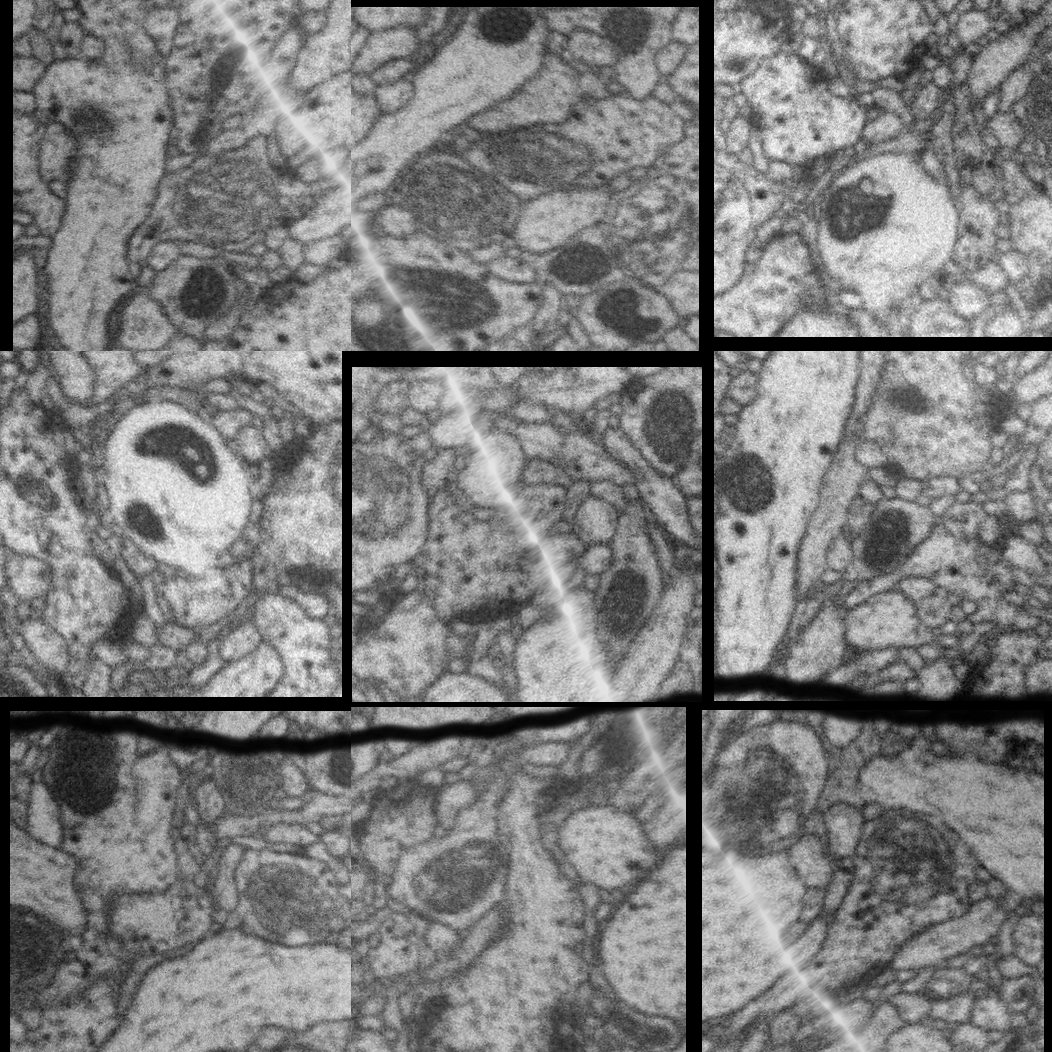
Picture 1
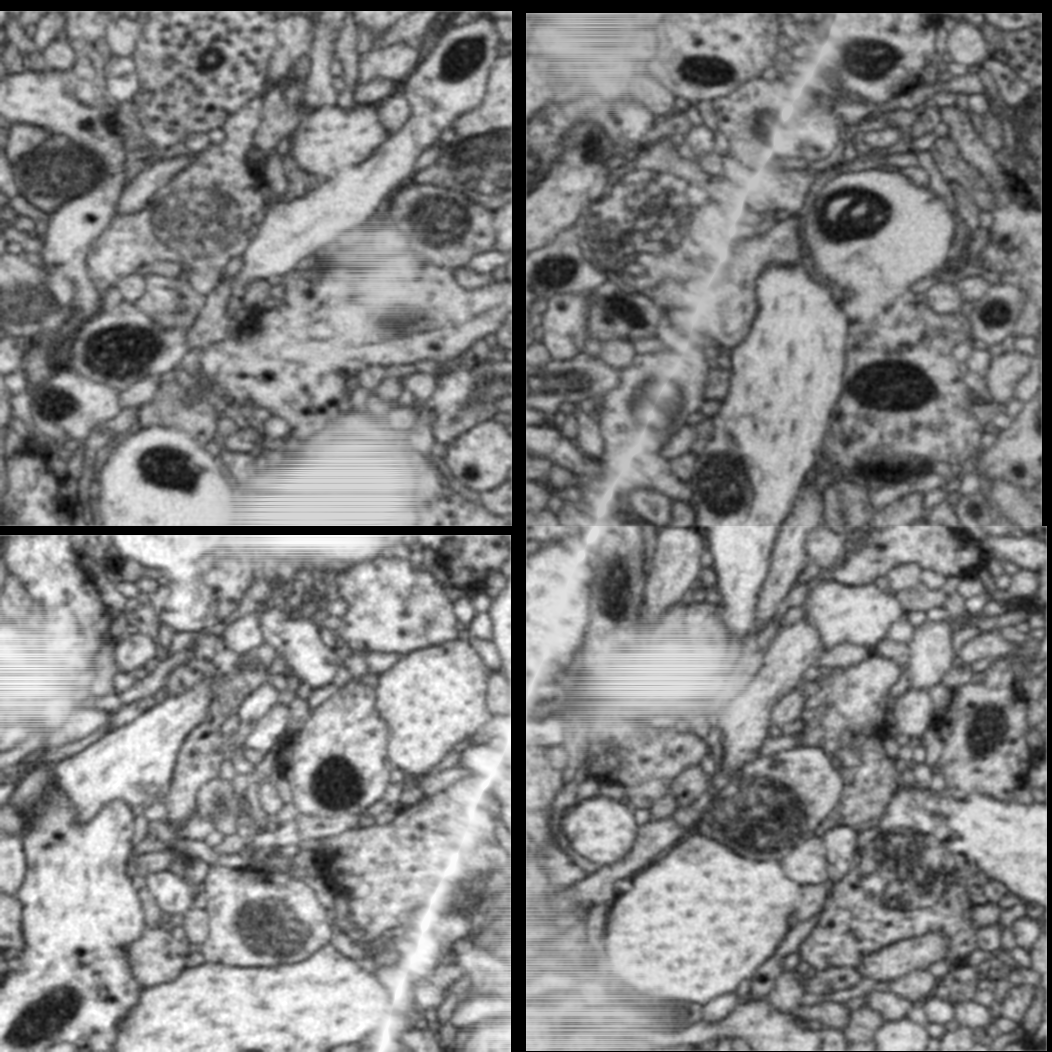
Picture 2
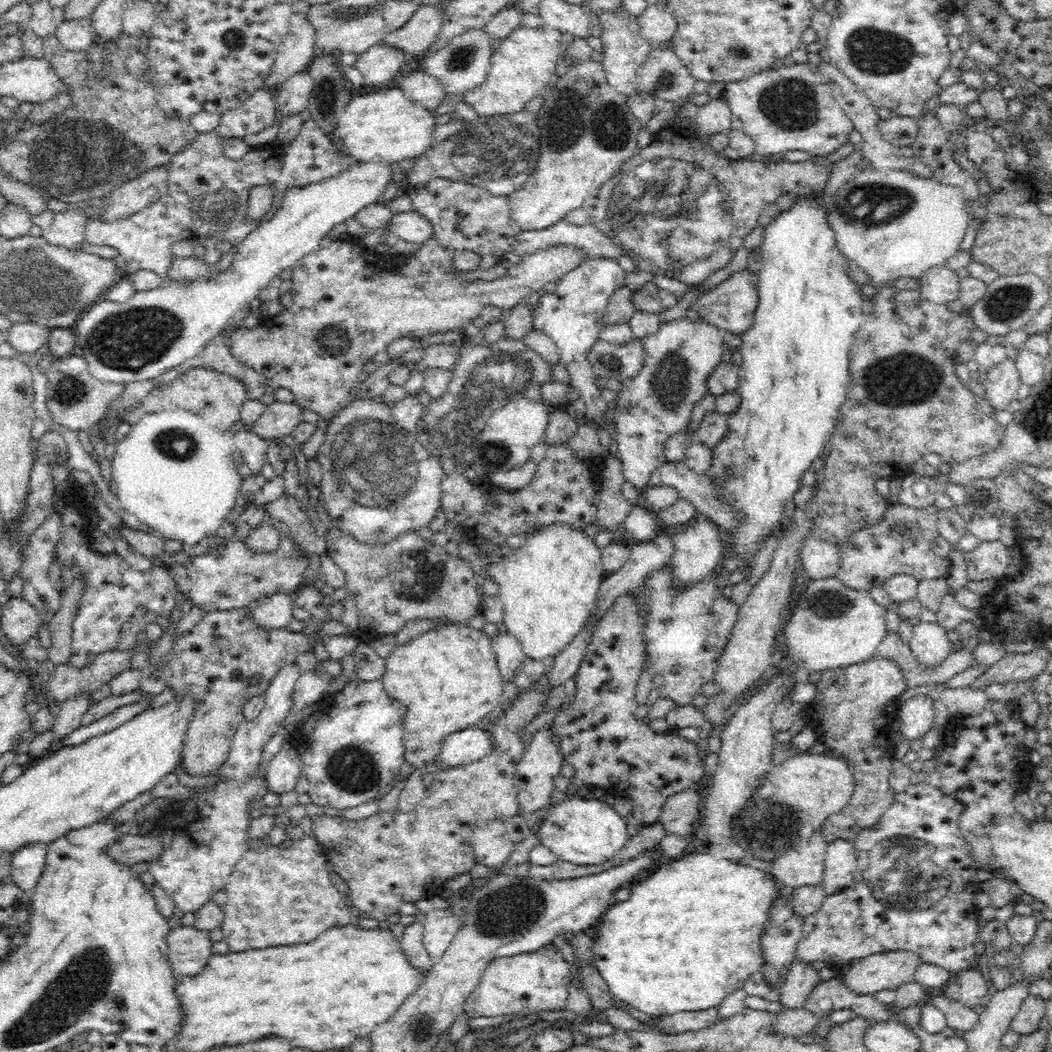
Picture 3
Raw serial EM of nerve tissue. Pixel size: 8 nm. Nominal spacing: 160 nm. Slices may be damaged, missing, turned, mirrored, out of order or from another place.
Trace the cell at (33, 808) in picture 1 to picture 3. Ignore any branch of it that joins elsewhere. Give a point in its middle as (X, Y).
(28, 865)

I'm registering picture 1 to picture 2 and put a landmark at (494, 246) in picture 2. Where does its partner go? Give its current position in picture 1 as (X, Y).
(518, 237)

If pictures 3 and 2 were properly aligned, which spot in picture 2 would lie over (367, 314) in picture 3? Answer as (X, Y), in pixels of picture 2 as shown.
(350, 330)

